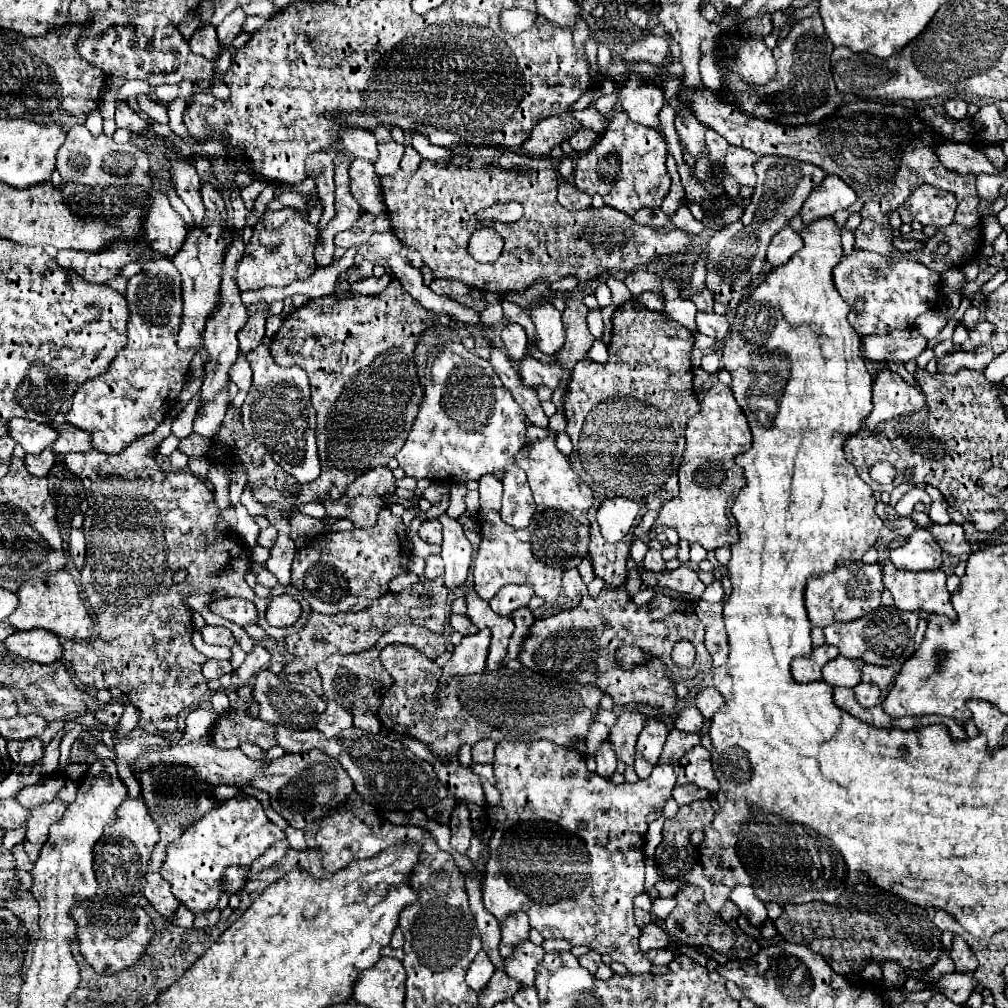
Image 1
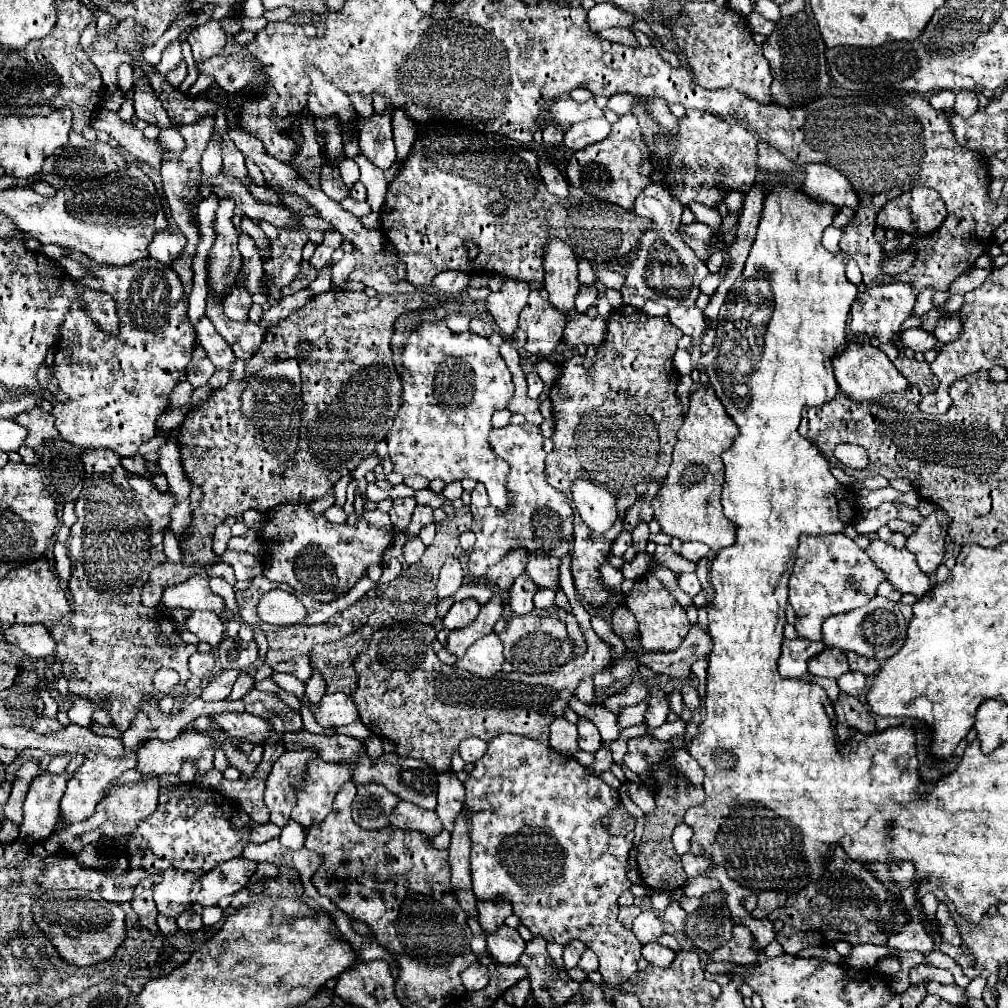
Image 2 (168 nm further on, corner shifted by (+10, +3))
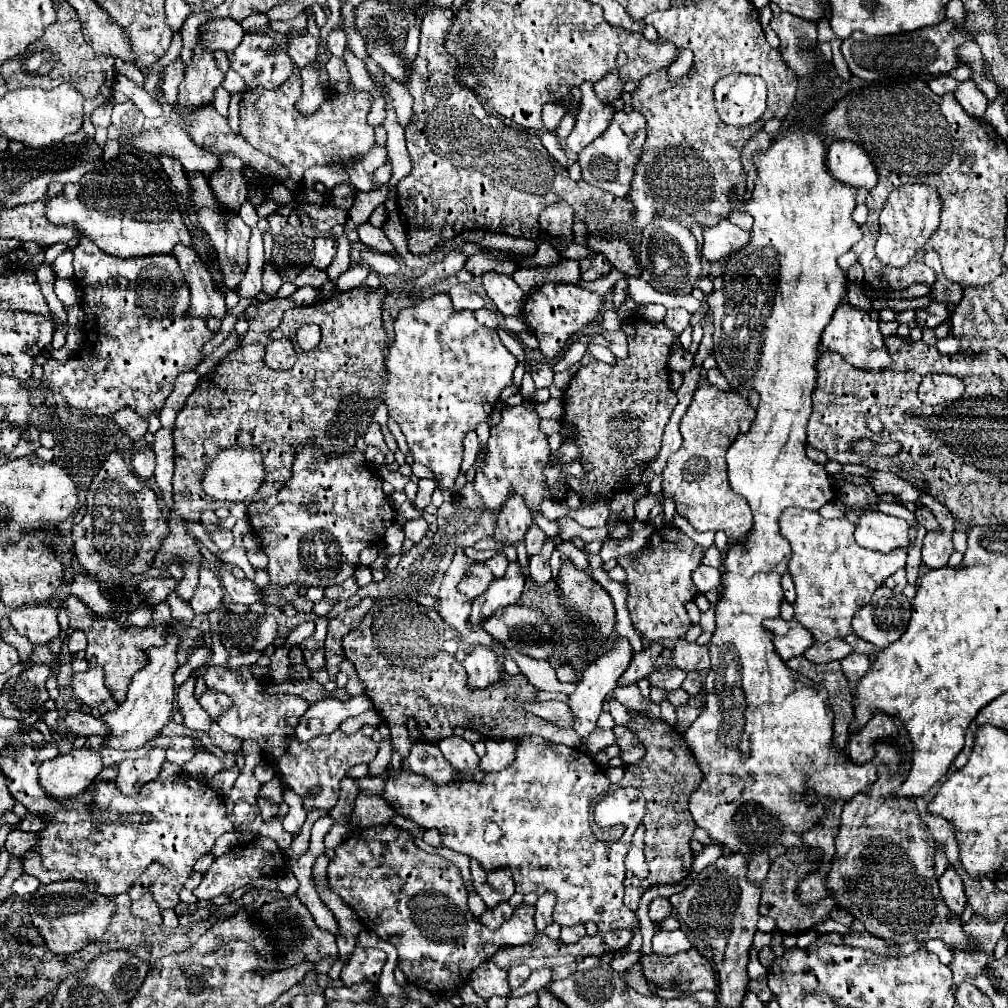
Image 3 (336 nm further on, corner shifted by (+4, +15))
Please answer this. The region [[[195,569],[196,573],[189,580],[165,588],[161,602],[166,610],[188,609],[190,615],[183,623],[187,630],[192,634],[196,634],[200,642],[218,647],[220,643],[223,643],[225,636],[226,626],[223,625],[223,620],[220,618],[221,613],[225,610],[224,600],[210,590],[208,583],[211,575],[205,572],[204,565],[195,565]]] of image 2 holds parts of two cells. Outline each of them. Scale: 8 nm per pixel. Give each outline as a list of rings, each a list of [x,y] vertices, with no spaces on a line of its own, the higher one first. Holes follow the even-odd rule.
[[[195,565],[196,573],[191,576],[189,580],[170,586],[164,589],[161,599],[162,604],[166,610],[169,609],[188,609],[188,611],[209,611],[221,615],[225,610],[224,600],[218,594],[210,590],[208,586],[211,575],[205,572],[204,565]]]
[[[191,611],[184,626],[196,634],[200,642],[218,647],[223,643],[225,627],[219,614],[209,611]]]

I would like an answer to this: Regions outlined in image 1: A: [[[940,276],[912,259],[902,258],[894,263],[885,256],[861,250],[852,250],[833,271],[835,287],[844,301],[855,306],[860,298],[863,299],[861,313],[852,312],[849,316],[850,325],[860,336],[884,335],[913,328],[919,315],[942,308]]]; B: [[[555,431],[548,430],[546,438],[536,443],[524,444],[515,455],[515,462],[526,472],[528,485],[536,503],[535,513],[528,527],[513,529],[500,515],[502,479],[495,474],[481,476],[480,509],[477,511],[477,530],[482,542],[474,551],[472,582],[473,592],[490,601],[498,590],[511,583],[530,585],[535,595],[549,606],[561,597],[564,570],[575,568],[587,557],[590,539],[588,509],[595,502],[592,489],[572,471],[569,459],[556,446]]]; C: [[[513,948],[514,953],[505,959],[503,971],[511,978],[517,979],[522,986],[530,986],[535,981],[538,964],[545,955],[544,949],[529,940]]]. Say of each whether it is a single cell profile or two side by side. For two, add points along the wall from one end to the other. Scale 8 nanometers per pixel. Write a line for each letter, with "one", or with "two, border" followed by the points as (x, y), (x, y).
A: one
B: one
C: one

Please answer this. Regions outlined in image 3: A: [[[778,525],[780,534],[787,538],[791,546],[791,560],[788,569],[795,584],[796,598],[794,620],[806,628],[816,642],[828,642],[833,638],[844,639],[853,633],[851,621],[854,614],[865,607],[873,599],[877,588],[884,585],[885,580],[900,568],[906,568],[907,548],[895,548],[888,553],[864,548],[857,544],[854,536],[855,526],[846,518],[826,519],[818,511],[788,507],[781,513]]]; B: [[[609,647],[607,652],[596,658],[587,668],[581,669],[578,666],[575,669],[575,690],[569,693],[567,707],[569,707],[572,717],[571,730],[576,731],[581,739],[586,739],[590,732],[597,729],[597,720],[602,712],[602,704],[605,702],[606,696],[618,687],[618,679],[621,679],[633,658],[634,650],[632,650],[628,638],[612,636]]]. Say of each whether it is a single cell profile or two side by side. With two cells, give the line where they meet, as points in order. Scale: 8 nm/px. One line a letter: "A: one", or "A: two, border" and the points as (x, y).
A: one
B: one

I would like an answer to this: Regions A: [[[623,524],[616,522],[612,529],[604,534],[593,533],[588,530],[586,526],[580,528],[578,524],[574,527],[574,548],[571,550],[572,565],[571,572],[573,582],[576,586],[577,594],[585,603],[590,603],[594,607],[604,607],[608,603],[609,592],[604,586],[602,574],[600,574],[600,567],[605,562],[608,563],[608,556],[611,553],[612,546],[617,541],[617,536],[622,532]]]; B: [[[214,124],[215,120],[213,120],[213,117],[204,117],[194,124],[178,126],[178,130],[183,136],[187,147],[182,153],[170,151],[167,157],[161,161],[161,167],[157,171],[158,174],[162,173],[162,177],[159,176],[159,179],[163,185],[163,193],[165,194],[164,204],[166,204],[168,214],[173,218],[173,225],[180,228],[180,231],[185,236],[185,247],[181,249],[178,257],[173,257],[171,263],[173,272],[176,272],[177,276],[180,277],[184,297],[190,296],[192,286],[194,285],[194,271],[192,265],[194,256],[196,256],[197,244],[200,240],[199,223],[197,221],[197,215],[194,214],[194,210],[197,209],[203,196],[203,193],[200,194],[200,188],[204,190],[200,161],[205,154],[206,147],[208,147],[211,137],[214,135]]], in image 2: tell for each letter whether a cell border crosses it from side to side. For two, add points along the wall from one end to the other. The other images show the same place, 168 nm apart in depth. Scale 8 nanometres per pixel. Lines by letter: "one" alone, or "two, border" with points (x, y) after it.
A: one
B: one

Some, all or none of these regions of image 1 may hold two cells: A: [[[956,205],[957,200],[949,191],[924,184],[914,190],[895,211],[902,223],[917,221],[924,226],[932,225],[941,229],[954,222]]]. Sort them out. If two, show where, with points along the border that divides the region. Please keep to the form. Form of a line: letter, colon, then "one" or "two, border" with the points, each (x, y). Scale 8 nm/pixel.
A: one

